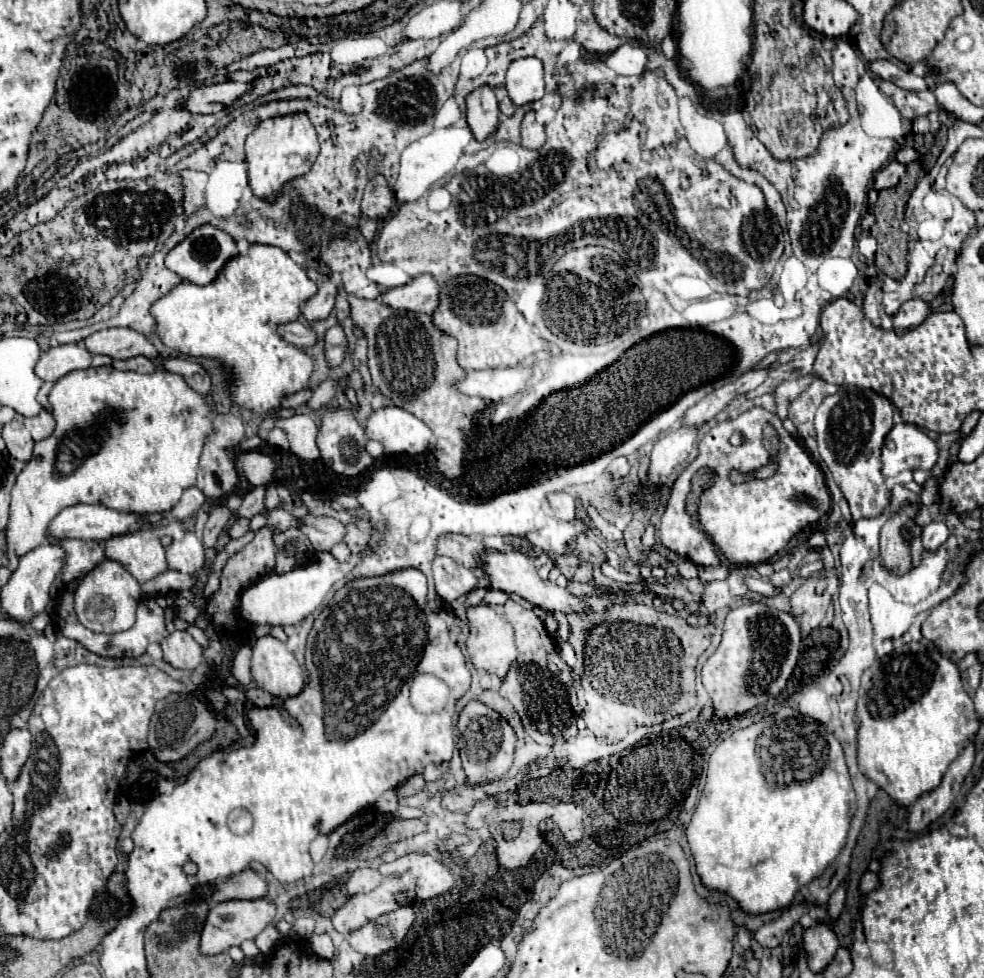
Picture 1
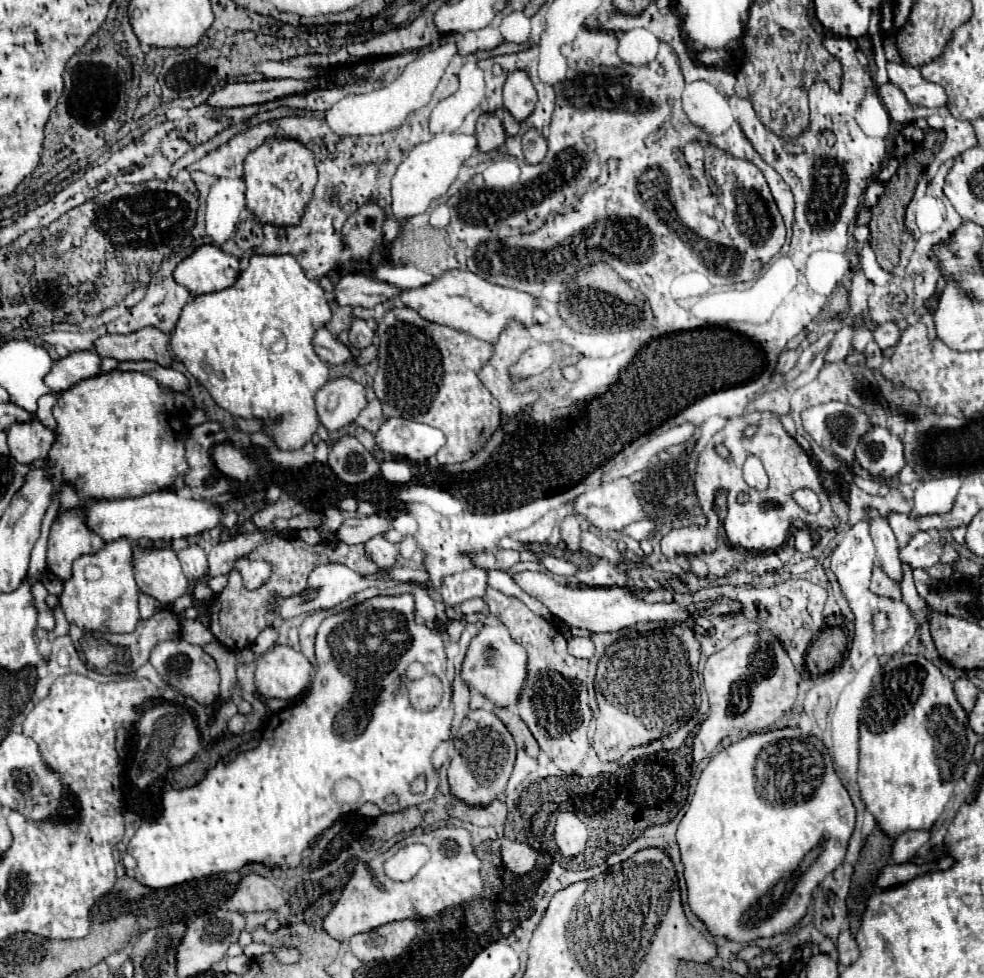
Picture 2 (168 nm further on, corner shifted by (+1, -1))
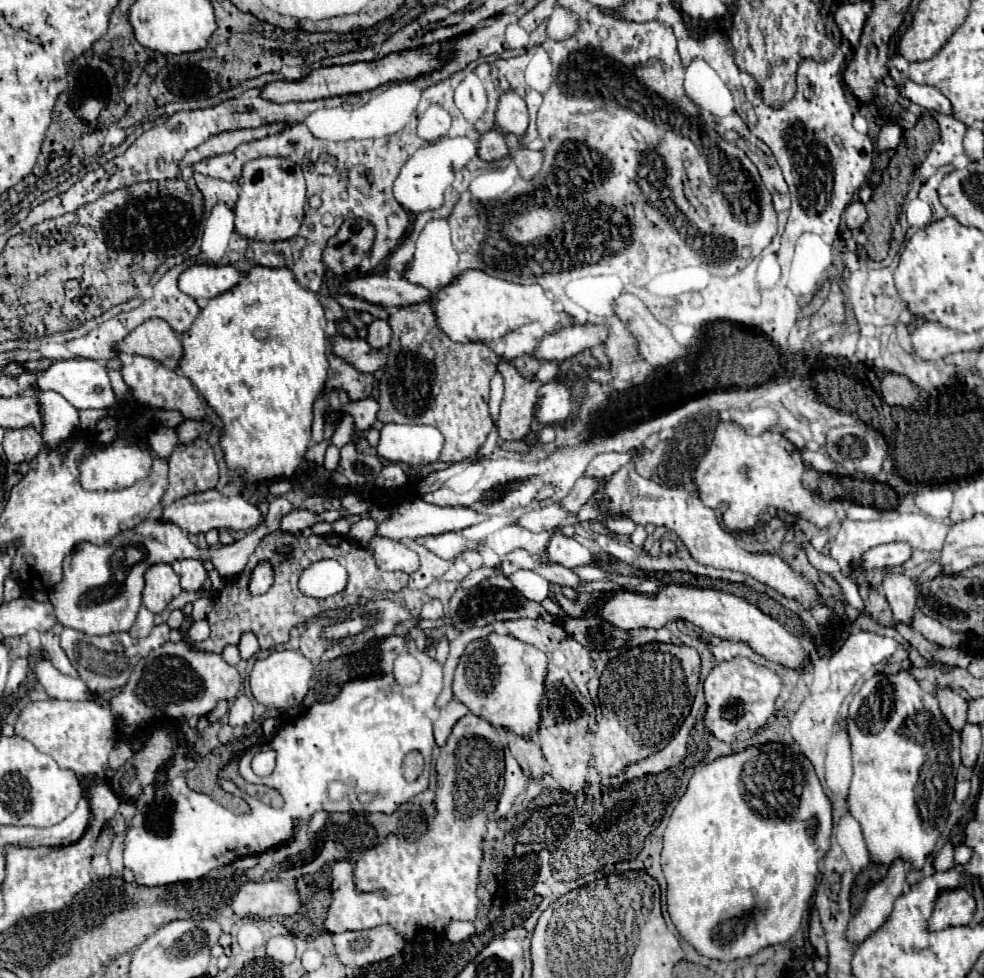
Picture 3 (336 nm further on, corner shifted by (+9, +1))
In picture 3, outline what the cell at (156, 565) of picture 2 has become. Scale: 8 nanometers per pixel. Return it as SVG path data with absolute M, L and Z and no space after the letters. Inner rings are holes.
M153 564L145 570L145 588L143 588L143 604L151 612L161 612L167 602L171 602L179 592L179 576L173 572L169 564Z

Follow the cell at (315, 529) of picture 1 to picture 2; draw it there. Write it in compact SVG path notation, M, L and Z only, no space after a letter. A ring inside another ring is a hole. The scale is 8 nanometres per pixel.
M365 516L347 518L337 530L337 538L345 544L365 544L369 538L385 534L391 528L391 518L387 516Z

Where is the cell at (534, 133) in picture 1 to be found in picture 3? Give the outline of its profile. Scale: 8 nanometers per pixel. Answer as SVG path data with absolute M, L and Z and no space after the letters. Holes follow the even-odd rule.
M519 148L513 154L513 160L519 168L519 174L527 180L531 180L539 170L541 170L541 162L543 162L543 152L535 152L529 148Z

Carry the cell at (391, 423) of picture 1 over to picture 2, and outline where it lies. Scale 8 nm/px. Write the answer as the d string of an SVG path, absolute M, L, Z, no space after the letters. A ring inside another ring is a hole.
M389 418L375 434L375 442L383 452L405 456L409 460L427 460L445 444L441 430L405 418Z

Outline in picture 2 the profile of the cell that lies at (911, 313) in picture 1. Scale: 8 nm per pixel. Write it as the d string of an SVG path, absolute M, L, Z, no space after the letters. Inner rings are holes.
M889 322L889 324L883 324L883 326L877 326L875 332L873 332L873 338L875 338L875 342L879 344L881 350L887 350L887 348L895 346L897 340L899 340L899 336L901 336L901 332L899 332L899 328L897 328L895 322Z

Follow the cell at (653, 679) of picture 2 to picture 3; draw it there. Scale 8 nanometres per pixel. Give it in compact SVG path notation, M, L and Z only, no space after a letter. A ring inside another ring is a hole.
M649 642L631 650L631 658L629 654L615 658L601 676L601 720L595 732L593 756L595 768L603 776L617 776L625 766L665 748L689 716L699 684L701 662L691 646ZM633 656L637 664L631 664Z

